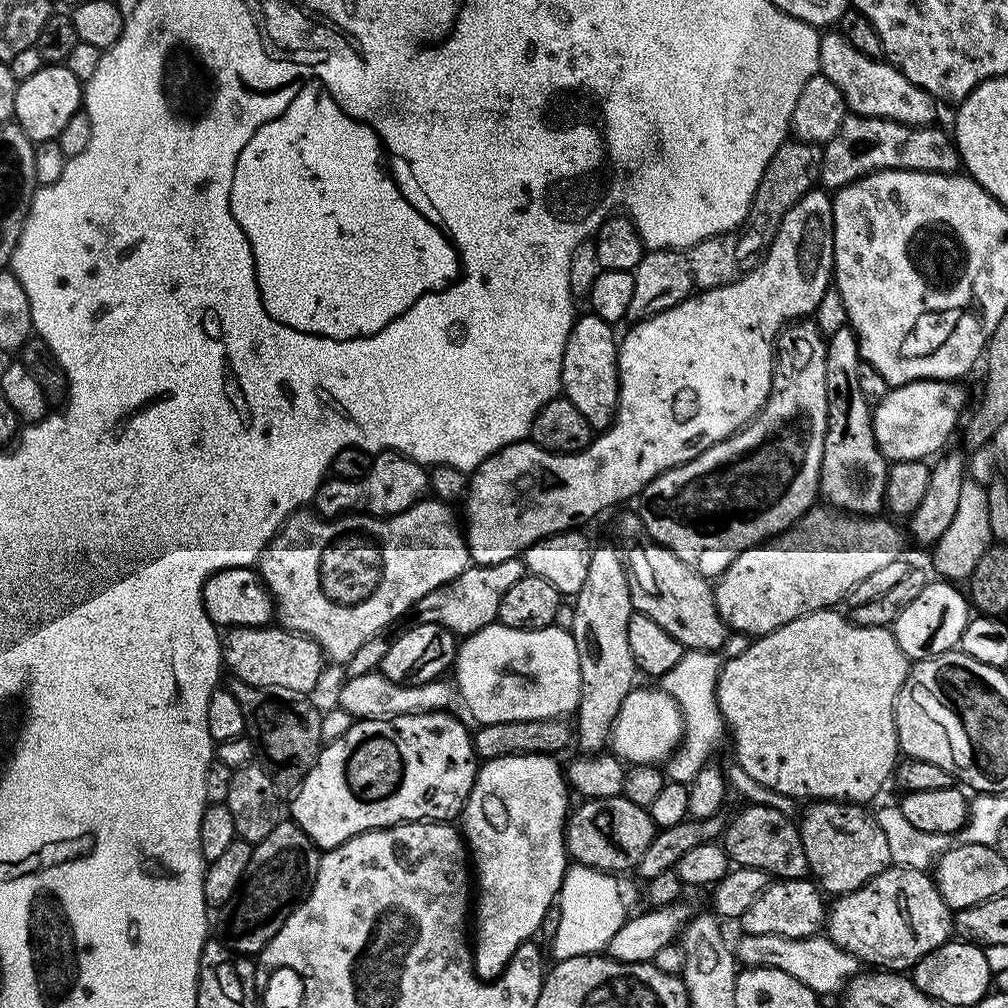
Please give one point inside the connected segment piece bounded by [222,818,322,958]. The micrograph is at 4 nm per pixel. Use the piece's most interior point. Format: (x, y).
(283, 866)

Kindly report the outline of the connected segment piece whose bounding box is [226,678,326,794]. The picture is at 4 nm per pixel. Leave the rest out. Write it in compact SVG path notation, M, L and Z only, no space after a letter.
M235 678L229 681L226 684L228 692L234 694L234 698L238 698L238 706L242 706L247 739L252 739L260 751L259 763L270 774L281 794L295 793L320 756L326 740L319 710L308 698L290 690L259 688Z

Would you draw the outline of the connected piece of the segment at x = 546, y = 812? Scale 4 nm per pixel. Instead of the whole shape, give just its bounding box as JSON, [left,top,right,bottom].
[462,752,570,980]

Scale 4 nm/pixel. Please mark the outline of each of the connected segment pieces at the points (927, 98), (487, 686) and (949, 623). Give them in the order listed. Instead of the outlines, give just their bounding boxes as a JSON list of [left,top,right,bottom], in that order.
[[819,30,938,126],[454,623,580,725],[890,578,970,662]]

